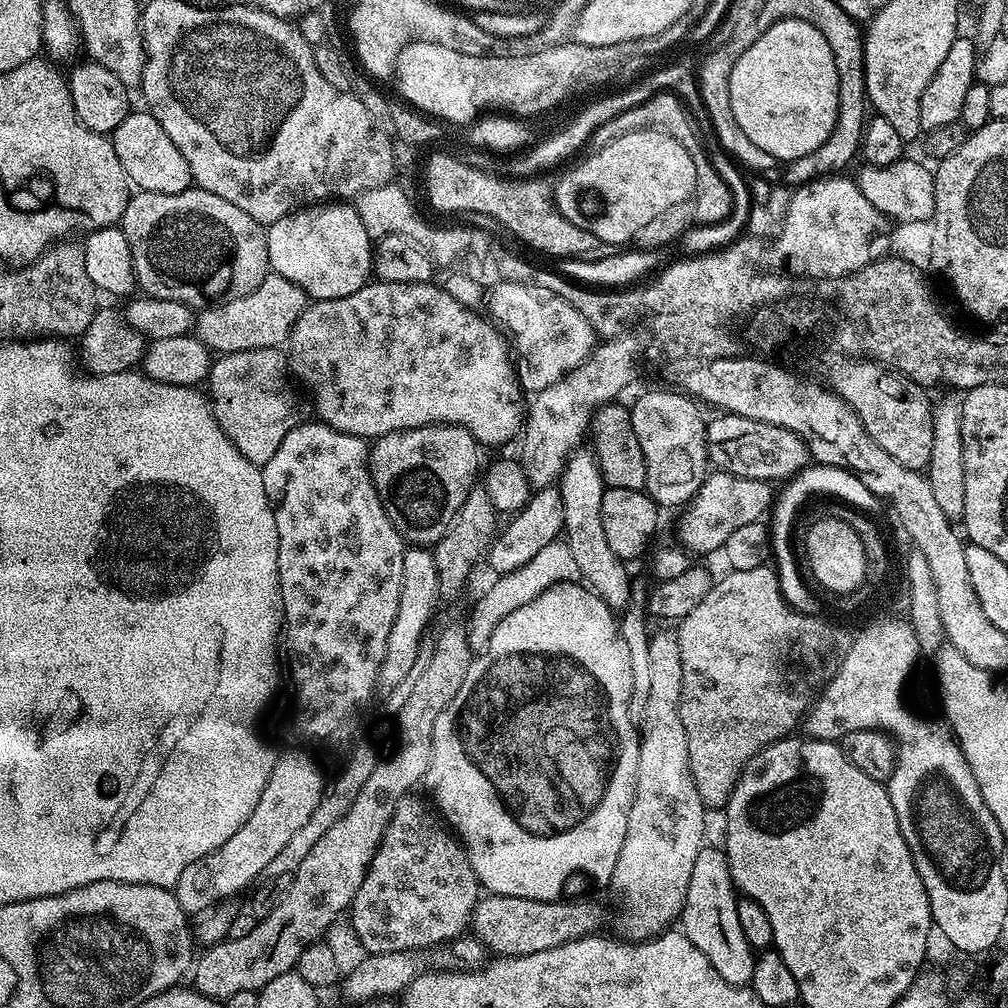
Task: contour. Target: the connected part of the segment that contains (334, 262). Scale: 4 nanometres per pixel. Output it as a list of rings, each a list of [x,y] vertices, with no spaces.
[[[324,202],[288,212],[278,222],[267,225],[268,267],[290,278],[312,300],[346,298],[373,275],[372,253],[366,226],[347,202]]]

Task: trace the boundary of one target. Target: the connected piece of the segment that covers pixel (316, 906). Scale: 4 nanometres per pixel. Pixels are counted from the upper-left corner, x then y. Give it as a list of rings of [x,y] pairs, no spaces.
[[[462,623],[460,624],[448,624],[440,632],[440,637],[437,640],[434,640],[432,644],[432,657],[430,658],[430,663],[426,665],[426,670],[418,678],[418,683],[414,686],[414,690],[410,693],[410,698],[406,698],[406,702],[402,705],[402,710],[398,710],[398,714],[394,718],[394,724],[396,724],[396,745],[392,748],[392,753],[388,757],[384,756],[379,763],[374,766],[374,772],[370,774],[370,778],[366,779],[366,784],[362,786],[358,792],[358,796],[354,799],[354,804],[350,806],[344,817],[338,819],[338,822],[326,831],[326,834],[322,835],[322,838],[318,839],[318,842],[315,843],[310,849],[310,854],[306,855],[306,858],[302,859],[302,864],[298,866],[294,875],[287,881],[288,884],[288,893],[285,896],[281,895],[276,901],[274,910],[270,910],[268,916],[262,916],[257,919],[254,930],[251,931],[246,938],[241,938],[238,941],[232,941],[230,939],[224,939],[219,944],[213,944],[211,947],[205,947],[203,951],[199,953],[198,959],[194,964],[194,972],[196,968],[196,981],[194,981],[194,986],[197,991],[203,993],[204,996],[209,996],[211,1000],[225,1001],[230,998],[230,994],[238,994],[238,990],[250,990],[251,992],[256,992],[259,989],[262,989],[266,986],[266,982],[274,982],[274,978],[278,978],[278,974],[286,974],[287,972],[293,971],[295,969],[298,958],[302,954],[302,950],[307,948],[309,944],[317,943],[321,939],[320,936],[340,915],[347,913],[352,906],[352,899],[358,894],[358,886],[362,886],[362,878],[366,878],[366,870],[370,866],[370,862],[374,858],[374,854],[378,850],[378,846],[382,842],[384,837],[384,831],[386,826],[390,826],[390,818],[394,818],[394,810],[398,806],[398,802],[403,796],[409,795],[413,791],[412,788],[415,784],[419,785],[424,779],[426,770],[430,766],[430,754],[432,753],[432,747],[434,746],[434,722],[438,722],[438,714],[442,714],[442,710],[452,707],[452,703],[456,700],[456,695],[458,690],[462,690],[462,682],[466,678],[466,670],[470,670],[472,665],[472,657],[474,655],[474,649],[469,640],[469,629],[465,627]]]

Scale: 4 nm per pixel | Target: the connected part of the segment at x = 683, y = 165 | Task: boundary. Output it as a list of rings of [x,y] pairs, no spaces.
[[[643,128],[612,140],[602,150],[588,154],[581,164],[575,164],[571,165],[573,168],[560,181],[555,181],[554,199],[557,211],[570,218],[574,226],[590,230],[597,241],[600,239],[604,244],[616,244],[612,246],[627,245],[624,244],[627,240],[628,243],[635,241],[642,226],[654,222],[654,218],[658,218],[666,210],[685,204],[696,191],[694,161],[690,154],[686,154],[686,146],[670,138],[670,134],[654,128]]]

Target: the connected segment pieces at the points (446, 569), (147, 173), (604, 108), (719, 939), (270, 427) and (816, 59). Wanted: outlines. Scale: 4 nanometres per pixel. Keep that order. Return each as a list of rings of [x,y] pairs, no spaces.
[[[482,486],[472,488],[466,502],[462,502],[458,514],[454,514],[444,537],[431,549],[434,570],[438,576],[437,593],[441,601],[456,600],[463,594],[472,567],[479,560],[481,563],[485,559],[486,549],[498,530],[496,520],[498,514],[494,506],[490,506],[484,488]]]
[[[129,111],[122,126],[111,132],[110,139],[114,146],[114,154],[118,154],[118,162],[122,162],[122,170],[139,191],[178,194],[182,190],[193,187],[190,166],[186,166],[186,158],[182,158],[182,150],[174,146],[170,134],[166,134],[166,130],[158,126],[158,118],[154,118],[151,112]]]
[[[682,66],[681,68],[660,68],[655,72],[654,70],[649,71],[648,84],[642,83],[641,79],[637,79],[632,82],[629,88],[624,88],[621,92],[612,92],[609,96],[600,96],[593,104],[588,104],[580,113],[571,117],[573,121],[572,128],[568,129],[568,132],[561,133],[556,140],[549,141],[549,144],[540,145],[536,152],[532,152],[530,156],[522,156],[518,160],[509,161],[508,165],[497,164],[496,161],[491,160],[488,156],[475,155],[472,157],[474,166],[482,169],[484,172],[490,173],[492,176],[502,176],[505,178],[511,178],[514,180],[523,180],[525,178],[536,178],[541,174],[548,174],[551,168],[559,166],[563,160],[571,161],[576,151],[581,147],[582,149],[587,145],[588,139],[594,134],[594,130],[598,130],[598,126],[602,126],[606,122],[610,122],[610,118],[614,118],[618,114],[622,114],[626,110],[631,108],[637,108],[639,104],[646,103],[644,96],[650,98],[656,95],[656,84],[676,84],[672,90],[675,95],[679,96],[684,101],[684,107],[688,109],[693,121],[702,122],[708,120],[708,111],[706,106],[700,108],[702,98],[700,97],[700,85],[697,77],[694,76],[691,80],[688,80],[687,67]]]
[[[705,846],[694,861],[679,923],[684,936],[690,938],[690,942],[694,942],[702,954],[706,954],[710,966],[718,970],[723,980],[748,986],[752,983],[757,953],[746,942],[746,934],[742,934],[742,925],[738,922],[738,889],[732,882],[728,857],[719,847],[716,848]]]
[[[277,348],[223,353],[209,367],[208,394],[216,420],[222,426],[223,432],[234,442],[239,453],[259,468],[274,456],[286,434],[296,427],[302,418],[298,400],[290,390],[288,380],[290,381],[290,370],[287,355]]]
[[[779,20],[730,70],[730,106],[742,134],[766,150],[773,161],[791,162],[813,156],[836,128],[838,70],[834,70],[834,54],[830,42],[822,38],[822,30],[801,20]]]

